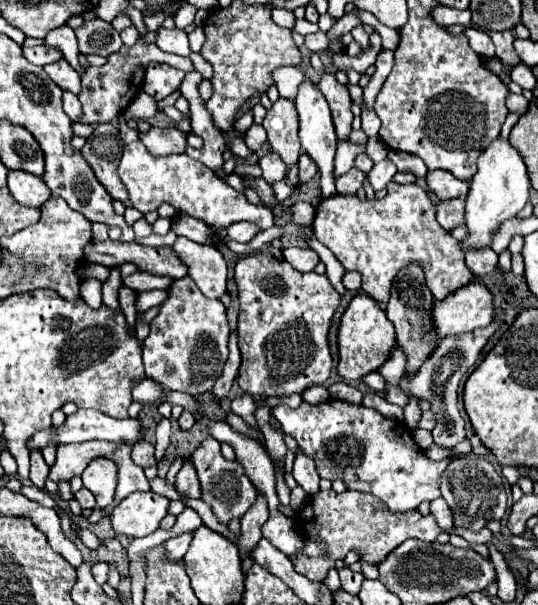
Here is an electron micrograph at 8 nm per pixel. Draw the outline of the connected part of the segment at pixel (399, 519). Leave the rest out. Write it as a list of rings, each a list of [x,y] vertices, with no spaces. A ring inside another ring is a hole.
[[[320,490],[300,512],[296,518],[298,530],[304,536],[304,552],[298,554],[292,562],[296,572],[308,576],[314,582],[322,582],[336,560],[344,560],[350,550],[358,550],[360,558],[378,564],[386,558],[398,544],[408,538],[418,538],[424,542],[434,542],[436,536],[442,532],[434,520],[434,516],[420,516],[418,510],[410,510],[404,514],[392,514],[382,500],[372,494],[364,494],[358,490],[346,490],[342,494],[334,490]],[[302,514],[302,516],[300,516]],[[316,538],[328,544],[328,552],[322,554],[316,546]]]

